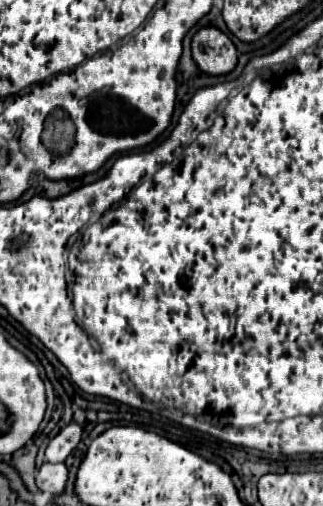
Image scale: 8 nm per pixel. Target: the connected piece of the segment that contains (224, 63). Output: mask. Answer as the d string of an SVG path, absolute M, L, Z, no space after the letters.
M201 28L191 42L193 60L201 72L209 76L223 76L237 66L237 50L227 34L217 28Z

